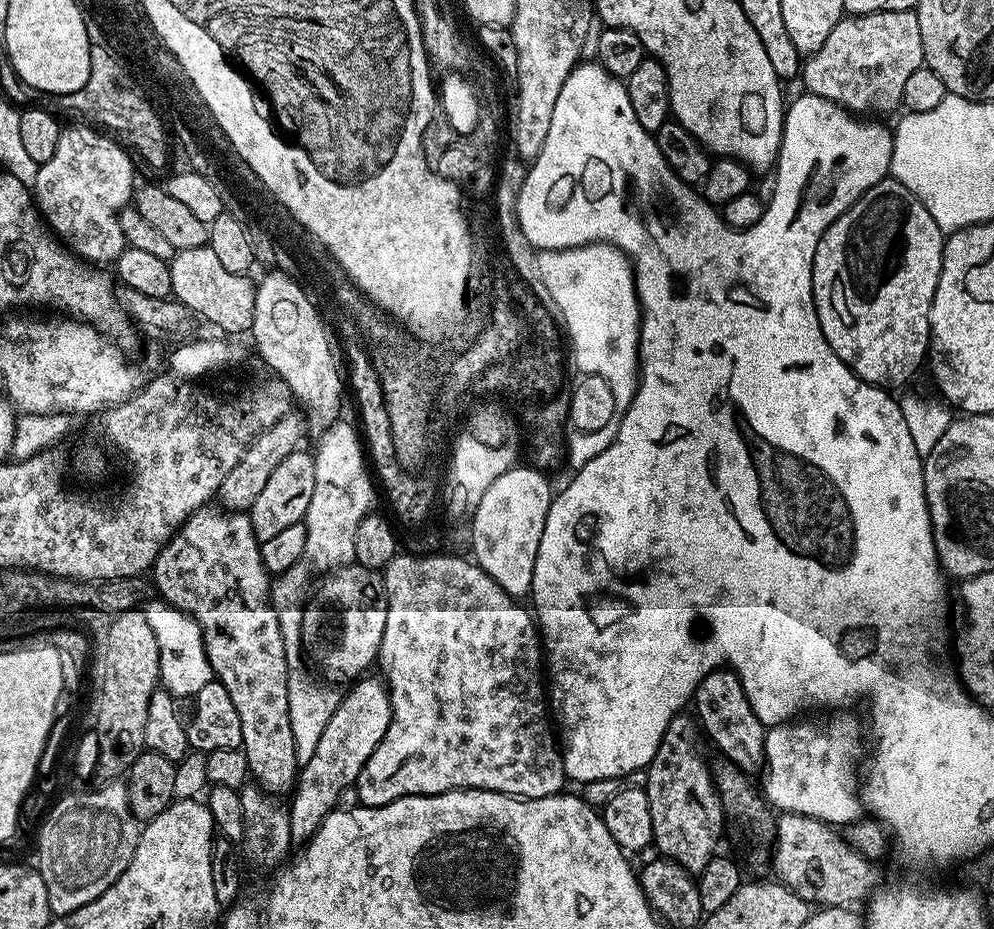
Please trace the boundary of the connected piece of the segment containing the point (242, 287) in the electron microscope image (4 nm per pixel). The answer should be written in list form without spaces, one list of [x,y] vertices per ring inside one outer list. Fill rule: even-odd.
[[[207,246],[194,250],[176,252],[171,259],[170,282],[172,296],[180,300],[191,312],[196,313],[201,321],[209,320],[216,328],[224,332],[247,333],[254,318],[254,302],[256,301],[256,284],[248,281],[247,275],[230,274],[222,262],[218,262],[218,254]]]

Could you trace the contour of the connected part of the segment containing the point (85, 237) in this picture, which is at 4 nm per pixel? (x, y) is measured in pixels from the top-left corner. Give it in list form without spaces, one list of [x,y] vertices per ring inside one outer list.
[[[61,127],[58,146],[47,162],[37,167],[34,181],[34,203],[41,217],[85,262],[114,262],[119,258],[126,247],[119,216],[123,204],[134,196],[133,157],[119,143],[103,140],[103,134],[92,128]]]

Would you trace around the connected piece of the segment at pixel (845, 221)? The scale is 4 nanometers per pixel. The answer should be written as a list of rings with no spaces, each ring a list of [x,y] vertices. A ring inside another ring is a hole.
[[[885,178],[858,197],[818,242],[812,267],[812,297],[822,334],[841,362],[866,383],[904,384],[929,355],[930,317],[944,261],[945,239],[946,233],[934,222],[924,203],[900,180]]]

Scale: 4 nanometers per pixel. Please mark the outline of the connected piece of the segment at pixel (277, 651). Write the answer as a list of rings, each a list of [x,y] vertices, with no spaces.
[[[223,507],[198,509],[170,537],[150,569],[159,599],[167,605],[187,612],[200,626],[208,664],[215,679],[224,684],[241,719],[243,754],[248,760],[251,779],[261,784],[268,794],[291,793],[296,786],[298,761],[294,730],[288,713],[288,673],[290,665],[284,649],[280,615],[272,604],[270,573],[264,564],[262,541],[248,512],[234,512]]]

